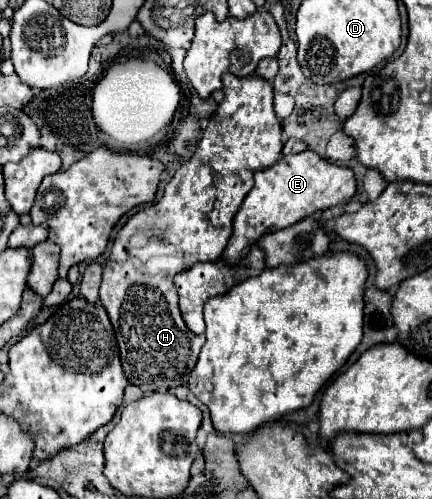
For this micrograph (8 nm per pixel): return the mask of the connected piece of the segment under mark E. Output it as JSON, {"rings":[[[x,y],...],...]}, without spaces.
{"rings":[[[302,151],[298,155],[286,155],[268,169],[254,173],[254,187],[244,197],[236,217],[234,231],[222,253],[222,259],[230,265],[240,263],[250,247],[266,233],[294,225],[296,221],[334,205],[342,205],[356,193],[354,173],[346,167],[338,167],[318,157],[314,151]]]}

